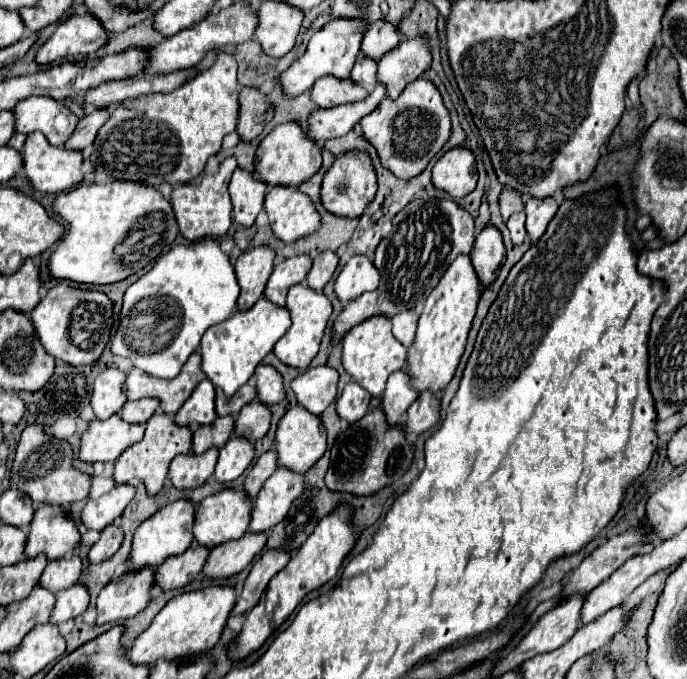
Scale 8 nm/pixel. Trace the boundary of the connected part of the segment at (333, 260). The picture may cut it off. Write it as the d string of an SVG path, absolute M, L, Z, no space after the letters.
M321 252L319 256L313 258L311 272L307 276L307 284L315 290L323 290L323 286L331 280L335 268L337 268L337 254L335 252Z

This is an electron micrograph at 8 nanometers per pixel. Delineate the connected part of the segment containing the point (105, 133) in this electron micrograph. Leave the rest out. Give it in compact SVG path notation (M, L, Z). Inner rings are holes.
M219 54L217 62L187 80L183 86L169 94L151 94L137 96L135 100L125 100L123 104L115 104L111 108L111 118L99 130L95 142L91 144L89 160L97 164L97 172L111 174L117 180L139 180L147 184L159 186L161 182L169 184L185 184L191 178L199 176L205 168L209 156L215 156L221 148L223 136L237 128L239 116L239 82L237 82L237 64L229 54Z

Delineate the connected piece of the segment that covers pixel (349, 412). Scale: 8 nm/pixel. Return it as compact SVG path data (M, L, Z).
M351 380L337 400L337 414L353 424L365 416L365 412L369 410L369 400L371 398L367 396L367 392L363 392L363 388L359 388L359 384Z

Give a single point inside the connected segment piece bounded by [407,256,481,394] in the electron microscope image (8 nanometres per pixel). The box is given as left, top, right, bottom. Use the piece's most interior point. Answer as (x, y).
(446, 320)

